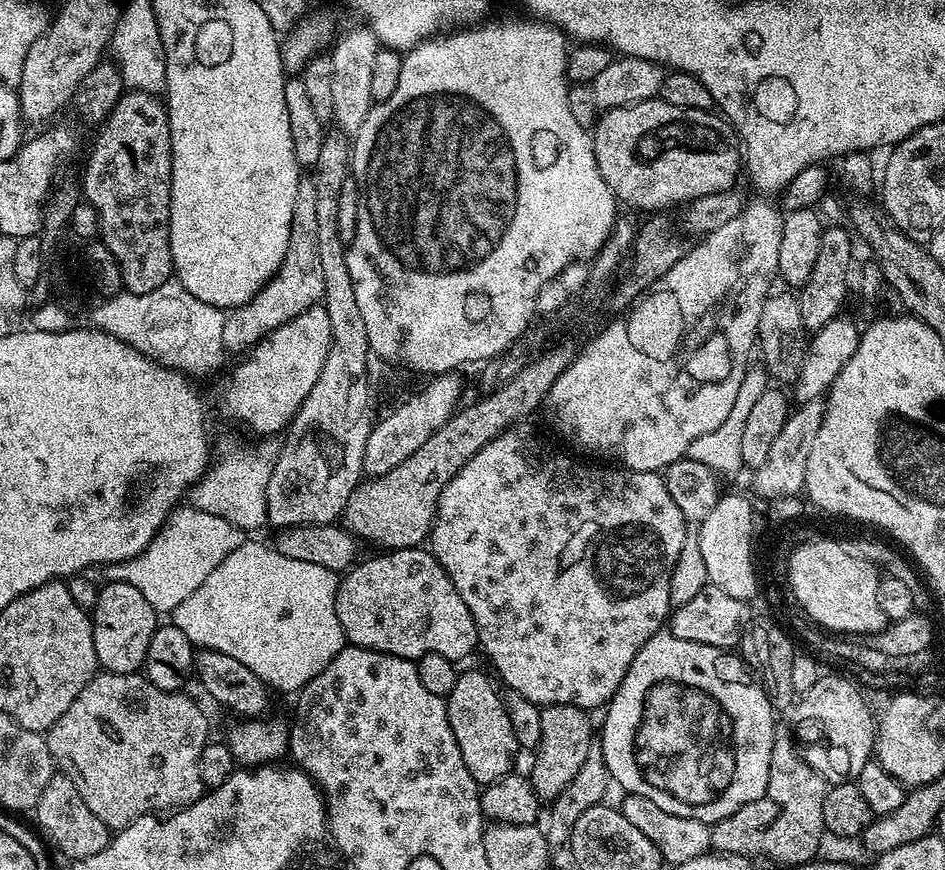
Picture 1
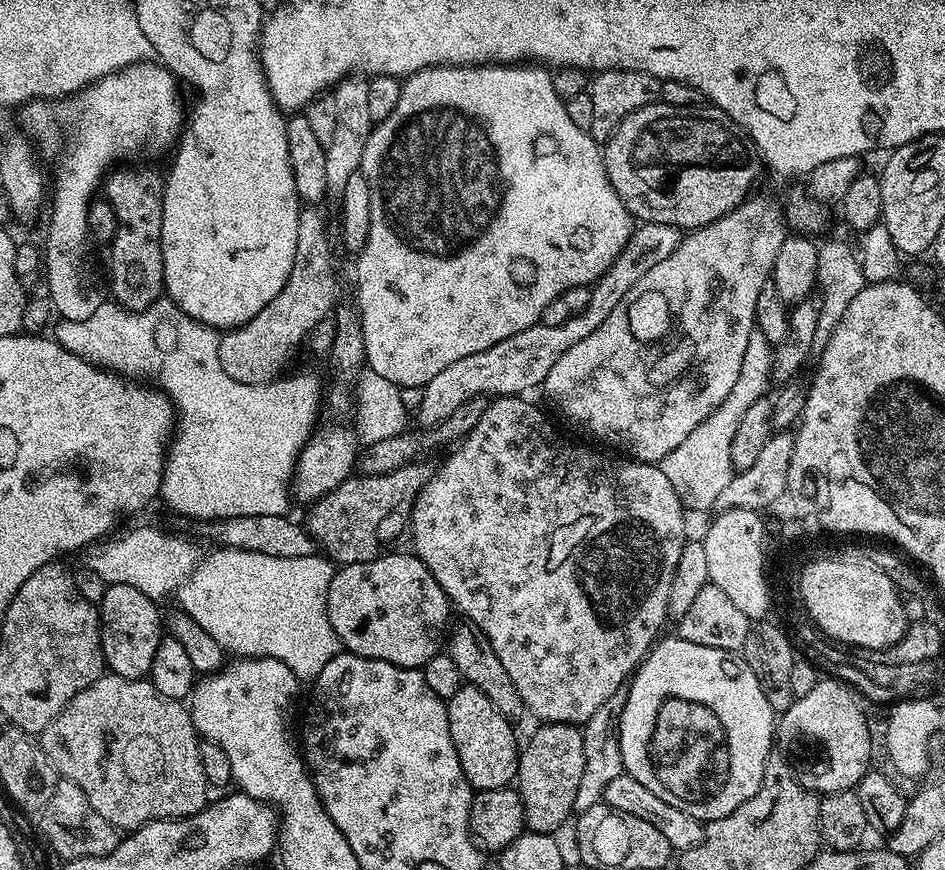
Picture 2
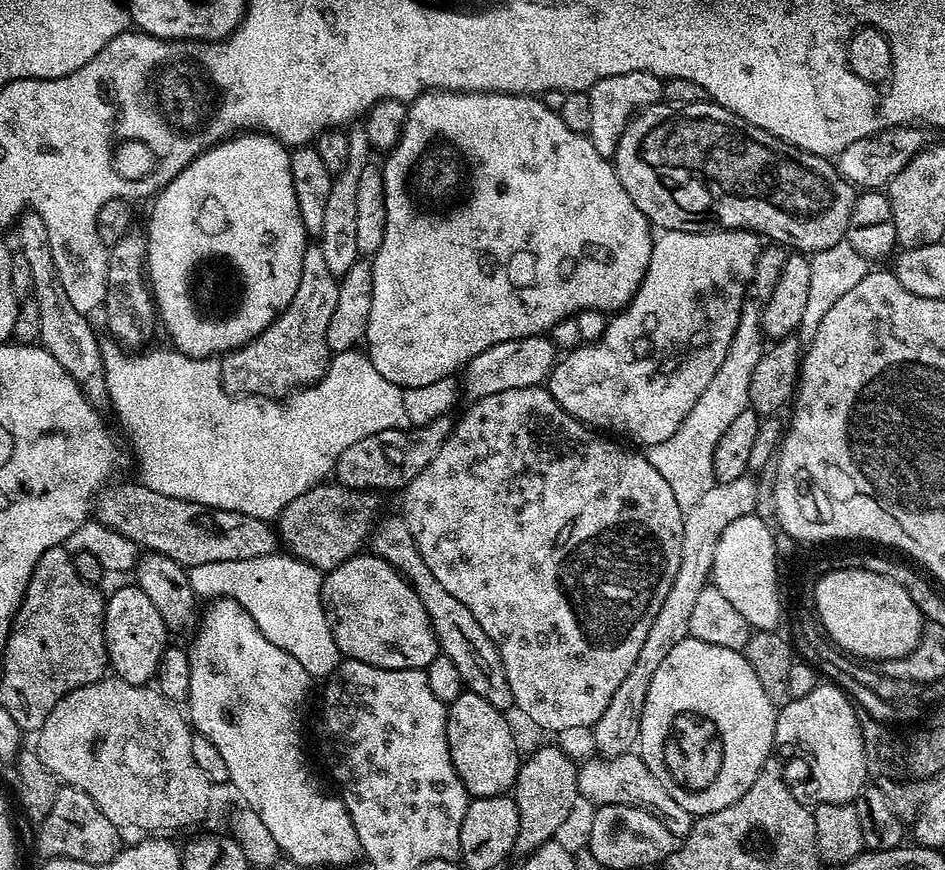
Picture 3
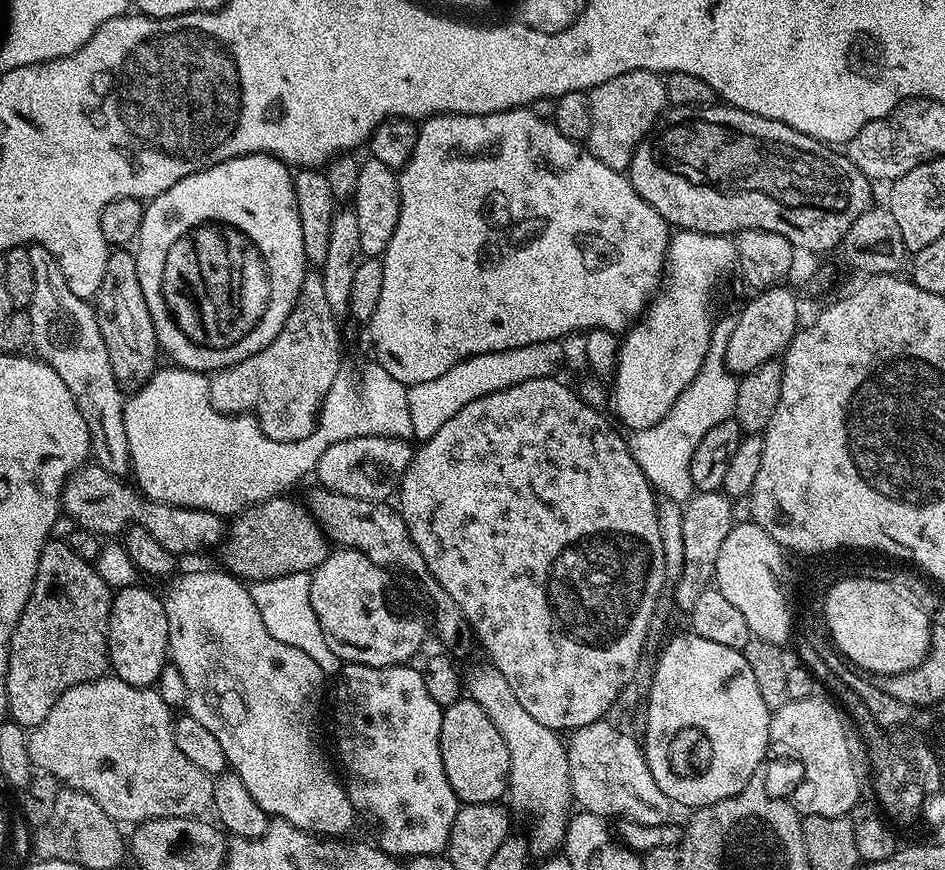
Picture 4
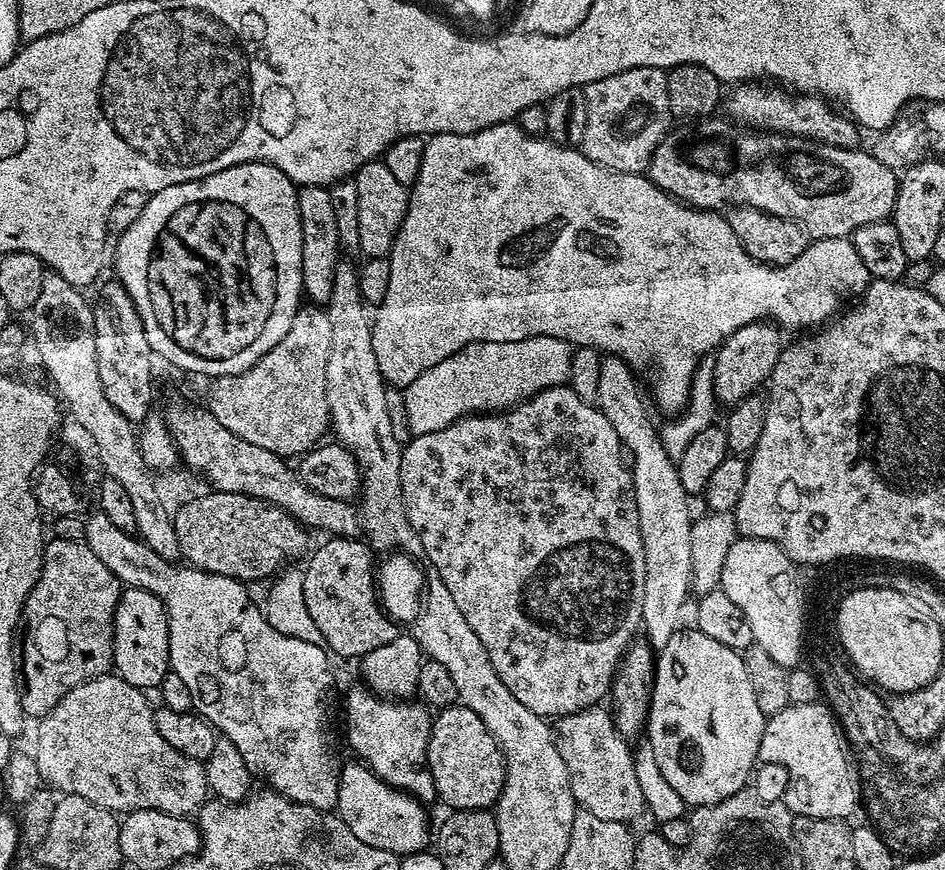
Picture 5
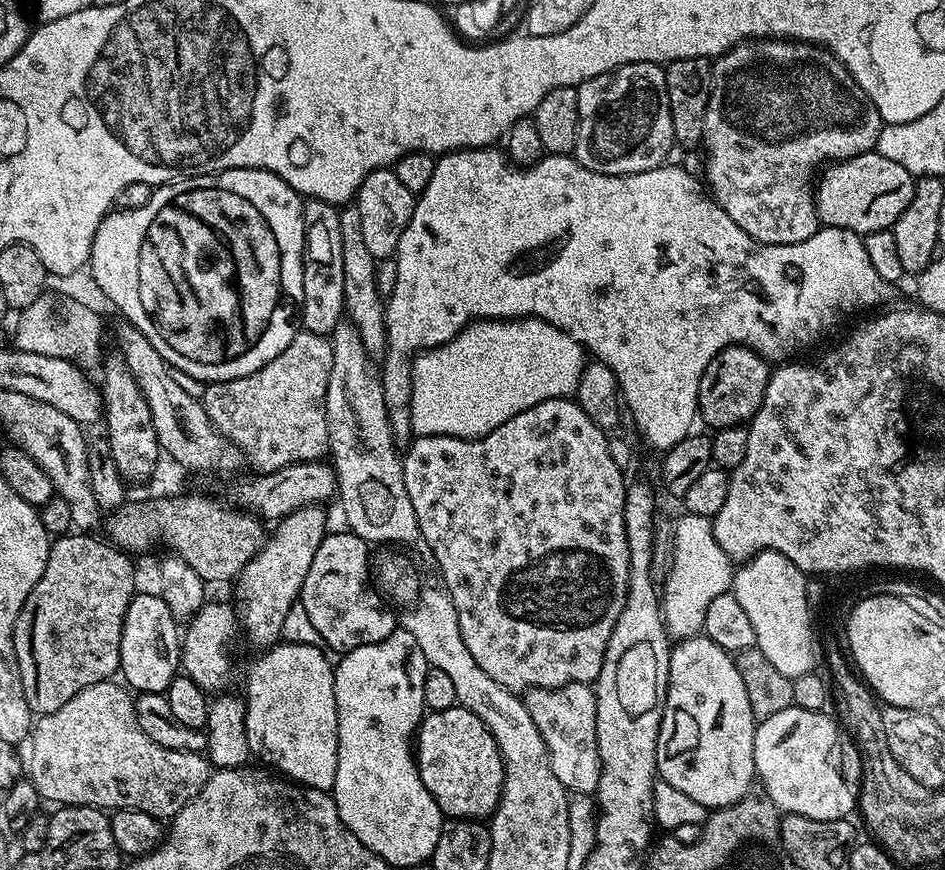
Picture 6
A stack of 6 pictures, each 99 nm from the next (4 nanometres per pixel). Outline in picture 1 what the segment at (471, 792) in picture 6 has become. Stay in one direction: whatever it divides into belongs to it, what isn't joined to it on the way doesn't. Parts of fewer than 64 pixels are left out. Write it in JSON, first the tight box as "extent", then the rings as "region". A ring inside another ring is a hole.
{"extent":[446,671,518,786],"region":[[[461,671],[458,682],[454,682],[454,690],[450,690],[446,698],[450,730],[454,730],[458,750],[462,750],[462,762],[466,762],[466,770],[470,770],[481,786],[509,775],[518,753],[514,726],[510,726],[510,714],[504,705],[501,689],[492,685],[493,677],[489,676],[484,672]]]}

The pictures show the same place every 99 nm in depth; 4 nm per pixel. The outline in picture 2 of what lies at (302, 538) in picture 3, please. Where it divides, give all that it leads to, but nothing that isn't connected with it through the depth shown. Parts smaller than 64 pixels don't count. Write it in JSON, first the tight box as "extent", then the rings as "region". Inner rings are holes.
{"extent":[306,462,433,566],"region":[[[409,462],[401,468],[376,475],[353,474],[342,481],[337,488],[330,490],[330,494],[326,494],[321,500],[311,505],[309,512],[312,513],[309,514],[308,520],[306,519],[306,527],[312,539],[322,549],[323,555],[340,566],[370,562],[374,558],[385,555],[395,545],[392,543],[403,532],[405,535],[409,531],[416,496],[433,474],[433,465],[420,463]]]}

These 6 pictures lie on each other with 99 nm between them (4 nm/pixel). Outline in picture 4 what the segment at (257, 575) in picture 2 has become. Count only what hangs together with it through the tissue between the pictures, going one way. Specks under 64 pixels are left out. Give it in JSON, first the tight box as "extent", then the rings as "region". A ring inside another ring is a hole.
{"extent":[251,572,342,678],"region":[[[306,572],[286,574],[269,580],[258,580],[251,585],[254,606],[258,606],[258,614],[262,614],[262,622],[266,622],[266,630],[278,638],[278,642],[286,642],[286,646],[295,646],[309,658],[314,658],[325,677],[332,678],[339,673],[342,661],[334,650],[330,650],[326,642],[326,634],[322,634],[322,626],[318,626],[318,618],[314,614],[314,606],[310,606],[311,575]]]}

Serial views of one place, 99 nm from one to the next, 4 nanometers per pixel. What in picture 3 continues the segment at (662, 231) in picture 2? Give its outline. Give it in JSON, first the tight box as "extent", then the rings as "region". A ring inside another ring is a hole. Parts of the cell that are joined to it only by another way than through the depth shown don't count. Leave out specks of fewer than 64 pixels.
{"extent":[462,335,558,400],"region":[[[547,335],[527,336],[510,342],[498,342],[498,346],[490,346],[482,350],[471,362],[464,365],[462,392],[472,400],[481,400],[490,394],[502,394],[502,390],[518,390],[519,388],[535,388],[547,381],[556,365],[558,349]]]}

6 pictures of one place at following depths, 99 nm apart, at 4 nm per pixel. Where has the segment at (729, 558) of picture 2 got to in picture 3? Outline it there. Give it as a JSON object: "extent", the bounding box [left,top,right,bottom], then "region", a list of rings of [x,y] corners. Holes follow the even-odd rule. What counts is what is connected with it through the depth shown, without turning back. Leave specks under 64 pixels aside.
{"extent":[710,514,780,630],"region":[[[760,514],[734,518],[726,530],[718,538],[718,546],[714,550],[714,566],[710,577],[711,583],[715,584],[718,590],[722,590],[722,595],[735,606],[746,618],[746,622],[756,630],[772,630],[776,621],[776,591],[775,583],[780,578],[776,564],[775,554],[776,536],[768,529],[766,521]]]}

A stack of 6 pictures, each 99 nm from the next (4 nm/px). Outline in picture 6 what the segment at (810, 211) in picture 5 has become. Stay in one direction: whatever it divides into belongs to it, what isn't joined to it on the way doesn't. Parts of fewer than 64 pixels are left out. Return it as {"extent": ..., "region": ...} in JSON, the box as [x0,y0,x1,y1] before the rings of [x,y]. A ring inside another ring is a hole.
{"extent":[814,150,916,234],"region":[[[875,150],[863,152],[849,160],[829,163],[819,173],[814,184],[816,213],[821,225],[829,228],[845,228],[861,234],[891,229],[902,210],[910,206],[915,185],[916,180],[906,166],[890,162],[890,158]]]}

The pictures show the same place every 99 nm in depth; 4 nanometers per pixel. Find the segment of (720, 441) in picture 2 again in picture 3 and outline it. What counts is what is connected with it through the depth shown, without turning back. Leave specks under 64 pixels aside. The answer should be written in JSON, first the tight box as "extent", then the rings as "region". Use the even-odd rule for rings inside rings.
{"extent":[646,298,766,509],"region":[[[755,298],[745,299],[742,314],[738,318],[738,330],[734,330],[734,338],[726,350],[726,358],[722,358],[722,366],[718,366],[718,374],[710,381],[710,386],[702,390],[702,398],[694,402],[694,410],[682,418],[682,426],[666,438],[666,442],[658,442],[647,449],[646,455],[650,466],[666,478],[670,491],[682,509],[690,509],[706,490],[716,483],[714,474],[714,446],[718,446],[718,438],[726,434],[726,426],[742,414],[748,407],[750,394],[750,376],[754,374],[754,366],[758,366],[758,358],[762,358],[766,347],[766,337],[760,325],[762,311],[761,301]]]}

